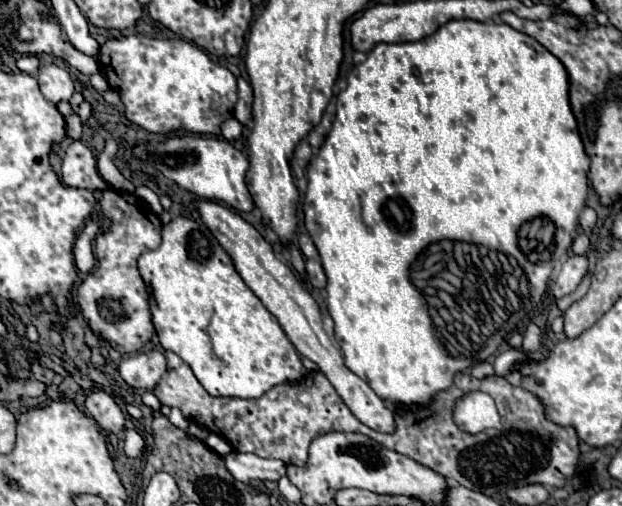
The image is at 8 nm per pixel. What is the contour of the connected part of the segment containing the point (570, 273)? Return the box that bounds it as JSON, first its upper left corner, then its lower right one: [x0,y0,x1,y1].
[551,256,587,300]

